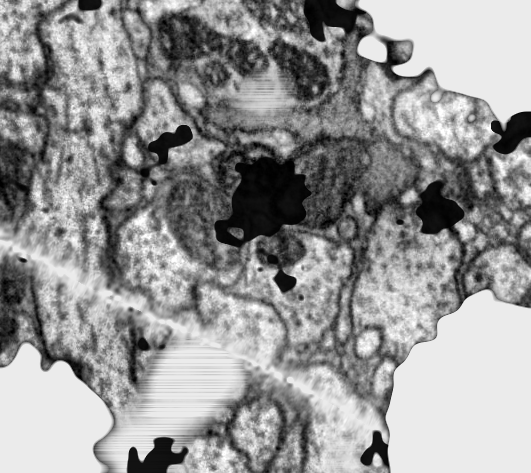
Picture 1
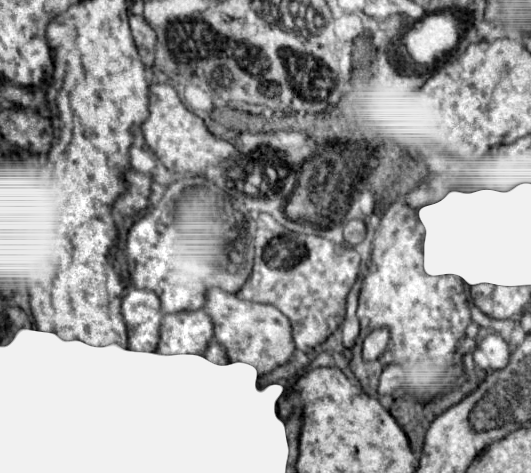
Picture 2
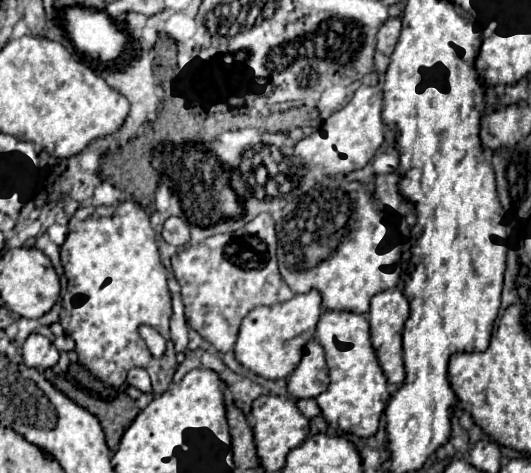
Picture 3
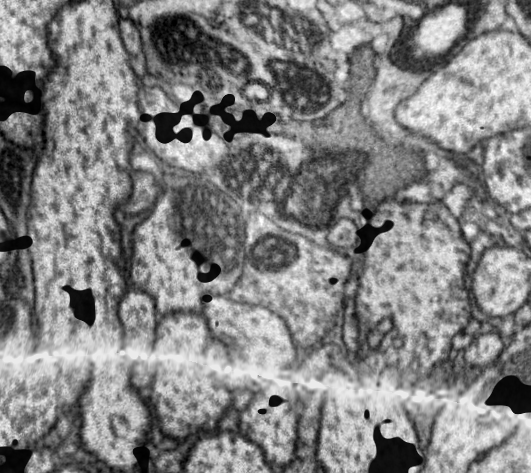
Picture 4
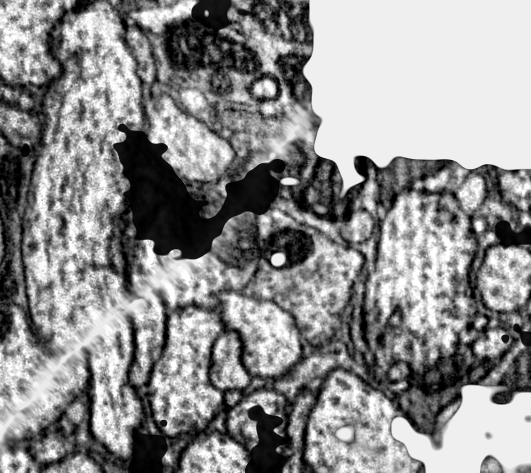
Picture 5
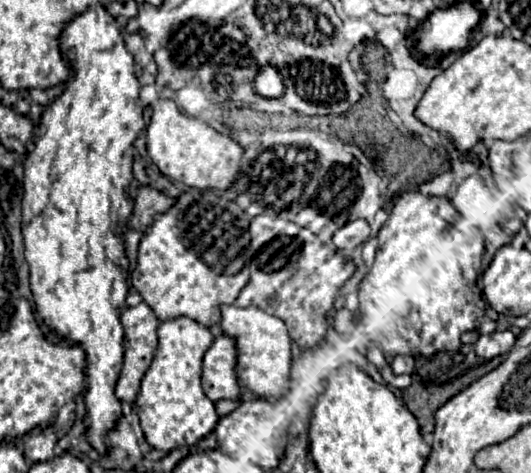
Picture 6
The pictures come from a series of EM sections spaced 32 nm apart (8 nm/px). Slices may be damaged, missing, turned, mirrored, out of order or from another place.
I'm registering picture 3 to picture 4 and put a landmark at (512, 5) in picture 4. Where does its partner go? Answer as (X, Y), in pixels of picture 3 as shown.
(17, 8)

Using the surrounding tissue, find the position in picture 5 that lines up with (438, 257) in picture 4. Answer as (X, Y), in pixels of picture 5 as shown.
(445, 253)

